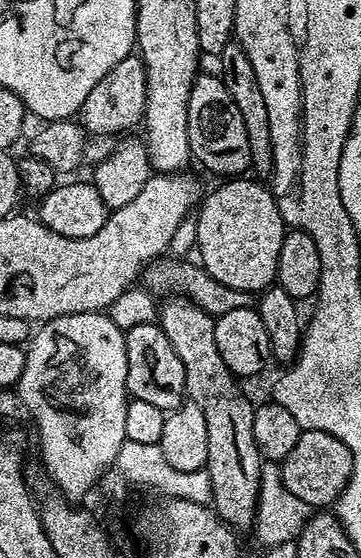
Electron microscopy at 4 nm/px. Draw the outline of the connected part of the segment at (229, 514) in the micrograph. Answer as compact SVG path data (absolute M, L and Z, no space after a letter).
M170 296L163 302L156 321L162 327L164 336L168 336L168 344L172 344L176 356L180 356L180 364L184 364L189 401L204 412L204 420L208 423L208 460L205 469L212 484L212 509L235 531L249 531L258 511L260 472L264 465L252 436L255 403L246 399L245 392L238 387L241 386L239 379L234 377L228 364L224 364L216 348L214 318L189 298Z

